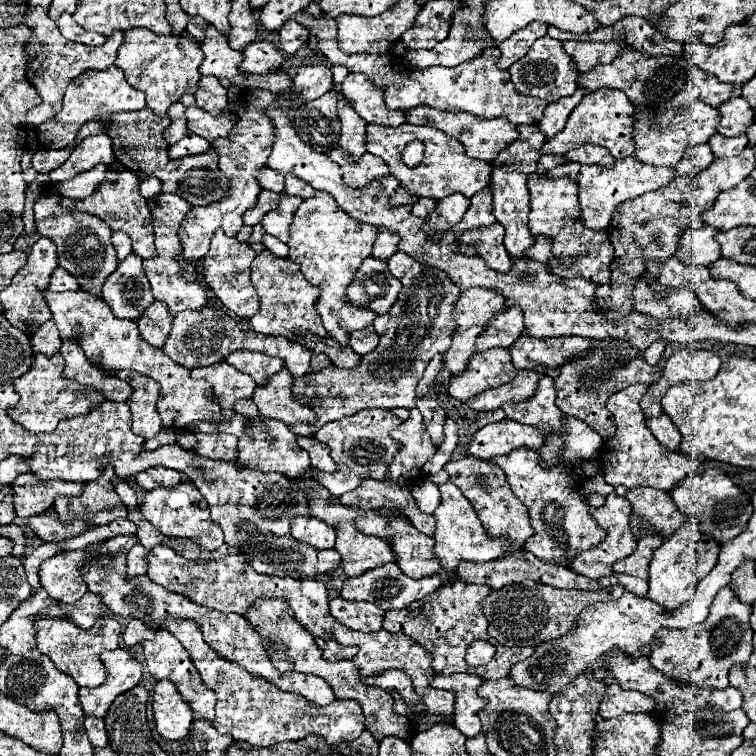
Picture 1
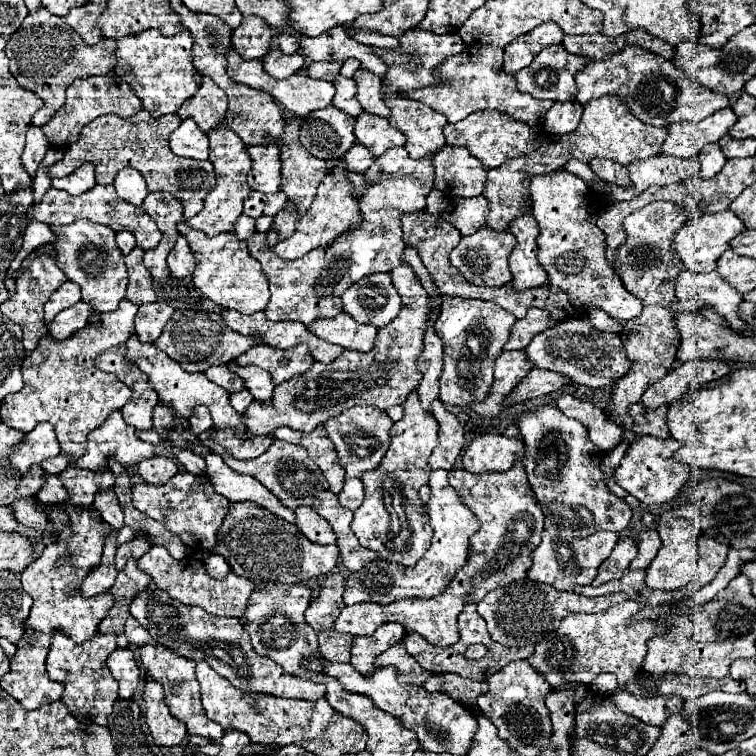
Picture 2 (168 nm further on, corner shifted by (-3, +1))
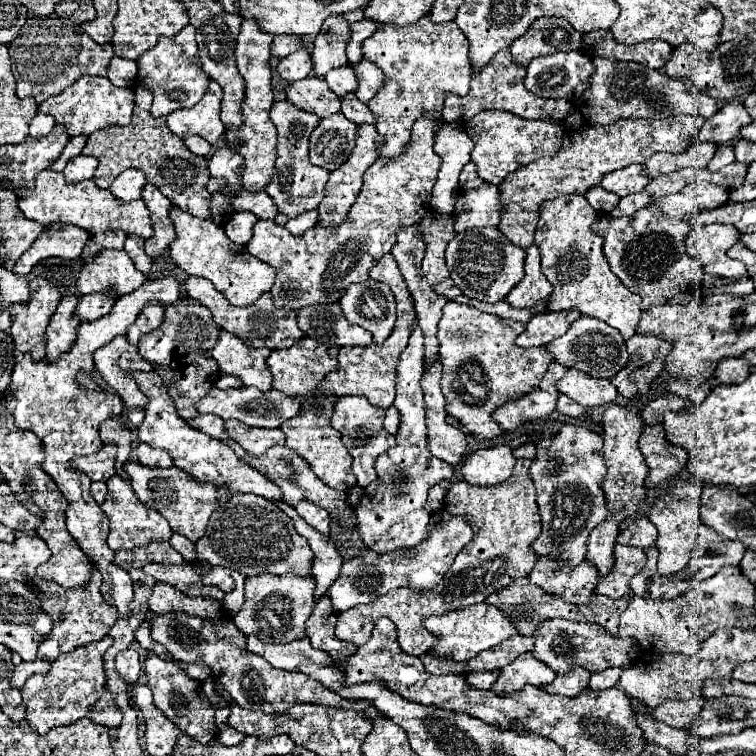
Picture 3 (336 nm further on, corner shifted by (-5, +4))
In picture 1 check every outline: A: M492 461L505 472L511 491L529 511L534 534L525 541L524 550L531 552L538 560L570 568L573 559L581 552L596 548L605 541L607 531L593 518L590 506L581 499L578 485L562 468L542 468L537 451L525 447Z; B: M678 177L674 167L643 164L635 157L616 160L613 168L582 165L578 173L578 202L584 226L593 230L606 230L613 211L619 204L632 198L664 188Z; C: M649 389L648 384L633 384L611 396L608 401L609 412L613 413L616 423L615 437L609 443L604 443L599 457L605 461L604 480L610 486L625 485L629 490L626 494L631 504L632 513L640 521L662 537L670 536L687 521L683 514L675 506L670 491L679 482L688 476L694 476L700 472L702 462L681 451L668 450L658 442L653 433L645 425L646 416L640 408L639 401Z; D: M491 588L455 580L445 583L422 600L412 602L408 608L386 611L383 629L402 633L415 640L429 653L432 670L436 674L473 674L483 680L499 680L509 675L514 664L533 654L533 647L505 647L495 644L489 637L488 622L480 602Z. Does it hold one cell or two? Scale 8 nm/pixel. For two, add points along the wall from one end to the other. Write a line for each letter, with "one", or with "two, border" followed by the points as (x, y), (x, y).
A: one
B: one
C: two, border (629, 489), (635, 486), (647, 486), (669, 493)
D: two, border (490, 641), (476, 640), (466, 648), (464, 659), (471, 665), (489, 662), (496, 644)

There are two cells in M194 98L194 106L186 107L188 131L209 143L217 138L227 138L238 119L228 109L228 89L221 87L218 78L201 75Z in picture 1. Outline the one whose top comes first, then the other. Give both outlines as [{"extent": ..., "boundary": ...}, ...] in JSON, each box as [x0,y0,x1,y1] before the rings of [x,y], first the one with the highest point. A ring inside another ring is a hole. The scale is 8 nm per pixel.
[{"extent":[194,75,228,116],"boundary":[[[201,75],[194,98],[194,105],[212,116],[220,116],[221,112],[228,109],[228,89],[222,88],[218,78],[213,76]]]},{"extent":[186,105,238,143],"boundary":[[[195,105],[186,107],[186,117],[188,131],[205,138],[209,143],[213,143],[217,138],[227,138],[238,119],[229,109],[221,112],[220,116],[212,116]]]}]

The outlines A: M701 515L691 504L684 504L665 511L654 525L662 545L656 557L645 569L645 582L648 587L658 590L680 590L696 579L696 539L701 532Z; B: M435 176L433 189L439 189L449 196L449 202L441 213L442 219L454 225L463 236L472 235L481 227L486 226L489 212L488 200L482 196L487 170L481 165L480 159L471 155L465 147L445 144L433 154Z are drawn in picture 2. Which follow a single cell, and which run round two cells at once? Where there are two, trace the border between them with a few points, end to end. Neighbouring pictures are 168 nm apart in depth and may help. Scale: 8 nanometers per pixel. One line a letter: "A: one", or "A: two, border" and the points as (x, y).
A: one
B: two, border (481, 194), (469, 197), (450, 197)

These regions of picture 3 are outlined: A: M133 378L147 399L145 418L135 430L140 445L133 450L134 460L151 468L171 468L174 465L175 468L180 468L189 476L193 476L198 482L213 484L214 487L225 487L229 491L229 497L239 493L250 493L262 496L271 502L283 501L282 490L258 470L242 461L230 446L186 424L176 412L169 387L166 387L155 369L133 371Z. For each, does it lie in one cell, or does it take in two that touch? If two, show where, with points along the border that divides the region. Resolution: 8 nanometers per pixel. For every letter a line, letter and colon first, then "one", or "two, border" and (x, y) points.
A: two, border (140, 443), (145, 442), (151, 447), (163, 449), (171, 458), (173, 464)

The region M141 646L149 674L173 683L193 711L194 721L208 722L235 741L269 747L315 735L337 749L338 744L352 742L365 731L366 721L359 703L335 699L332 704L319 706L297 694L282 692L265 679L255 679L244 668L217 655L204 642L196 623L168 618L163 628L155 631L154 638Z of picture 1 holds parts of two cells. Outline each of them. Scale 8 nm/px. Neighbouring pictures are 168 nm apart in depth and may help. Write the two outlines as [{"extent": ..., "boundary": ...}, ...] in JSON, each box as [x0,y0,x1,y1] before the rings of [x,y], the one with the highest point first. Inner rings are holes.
[{"extent":[163,619,365,749],"boundary":[[[166,619],[163,628],[171,632],[184,648],[187,649],[194,668],[201,677],[205,688],[213,691],[216,696],[214,728],[220,734],[229,734],[235,741],[243,741],[257,747],[269,747],[280,742],[303,740],[305,737],[315,735],[323,739],[332,749],[337,749],[338,744],[352,742],[365,731],[365,718],[361,705],[354,700],[334,700],[332,704],[319,706],[310,703],[305,698],[290,692],[282,692],[265,679],[255,679],[235,663],[222,659],[212,648],[207,645],[201,629],[196,623],[185,620]]]},{"extent":[141,628,216,725],"boundary":[[[162,628],[155,631],[152,640],[145,640],[141,643],[141,646],[149,674],[157,680],[166,679],[173,683],[174,688],[177,688],[178,695],[182,696],[182,699],[190,707],[190,711],[193,711],[194,721],[208,722],[214,725],[216,696],[213,691],[205,688],[204,684],[202,684],[201,677],[194,668],[193,661],[183,644],[171,632]]]}]

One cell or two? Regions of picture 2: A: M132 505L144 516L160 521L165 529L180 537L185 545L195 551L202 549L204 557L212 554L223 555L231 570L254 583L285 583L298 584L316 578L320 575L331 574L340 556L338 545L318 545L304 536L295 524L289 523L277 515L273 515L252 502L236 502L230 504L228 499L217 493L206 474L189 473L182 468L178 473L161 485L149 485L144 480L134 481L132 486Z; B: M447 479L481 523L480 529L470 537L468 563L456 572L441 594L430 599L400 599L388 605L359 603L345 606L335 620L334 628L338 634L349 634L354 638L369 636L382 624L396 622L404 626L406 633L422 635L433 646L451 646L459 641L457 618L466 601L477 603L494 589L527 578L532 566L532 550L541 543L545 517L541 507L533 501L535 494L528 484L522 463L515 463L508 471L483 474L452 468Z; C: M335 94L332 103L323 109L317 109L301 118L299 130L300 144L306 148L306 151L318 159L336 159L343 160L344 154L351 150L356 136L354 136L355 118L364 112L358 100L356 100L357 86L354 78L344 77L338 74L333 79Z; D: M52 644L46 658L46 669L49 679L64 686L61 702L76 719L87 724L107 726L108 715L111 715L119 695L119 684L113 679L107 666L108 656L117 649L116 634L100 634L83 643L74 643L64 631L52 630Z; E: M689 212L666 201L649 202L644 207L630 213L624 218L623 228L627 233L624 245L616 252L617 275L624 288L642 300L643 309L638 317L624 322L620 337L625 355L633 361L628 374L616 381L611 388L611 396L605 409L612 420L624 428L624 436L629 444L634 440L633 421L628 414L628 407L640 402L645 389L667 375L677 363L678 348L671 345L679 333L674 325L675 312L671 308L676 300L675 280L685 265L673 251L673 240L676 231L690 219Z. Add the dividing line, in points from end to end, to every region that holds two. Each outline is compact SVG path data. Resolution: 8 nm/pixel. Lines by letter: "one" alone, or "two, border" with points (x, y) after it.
A: two, border (230, 504), (217, 530), (215, 547), (204, 552)
B: one
C: two, border (331, 104), (343, 110), (354, 118)
D: one
E: one

